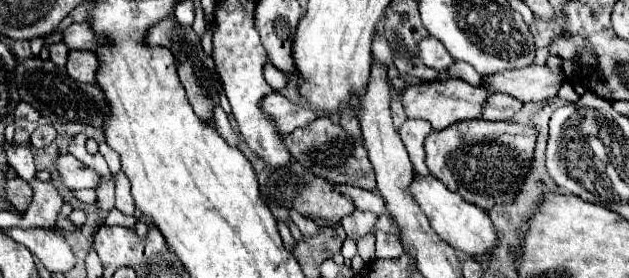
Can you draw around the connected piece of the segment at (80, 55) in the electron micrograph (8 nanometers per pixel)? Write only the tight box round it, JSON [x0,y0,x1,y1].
[67,49,97,85]

